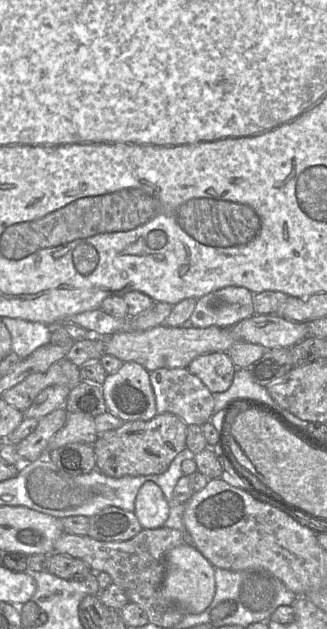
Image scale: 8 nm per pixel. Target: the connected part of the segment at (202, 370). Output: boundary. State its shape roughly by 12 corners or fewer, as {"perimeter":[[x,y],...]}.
{"perimeter":[[228,352],[193,359],[188,370],[212,393],[230,388],[237,368]]}

